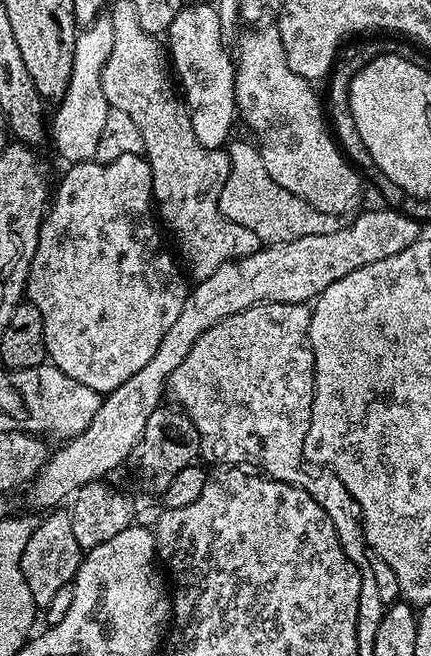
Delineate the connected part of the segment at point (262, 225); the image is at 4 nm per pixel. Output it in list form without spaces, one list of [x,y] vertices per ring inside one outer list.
[[[235,140],[226,148],[230,158],[230,174],[220,195],[220,212],[227,220],[246,226],[246,230],[254,230],[257,241],[265,245],[294,242],[298,238],[310,238],[310,234],[330,234],[342,227],[339,215],[318,210],[302,198],[290,194],[290,190],[282,190],[282,186],[266,174],[266,162],[262,162],[255,143],[252,145],[244,140]]]

